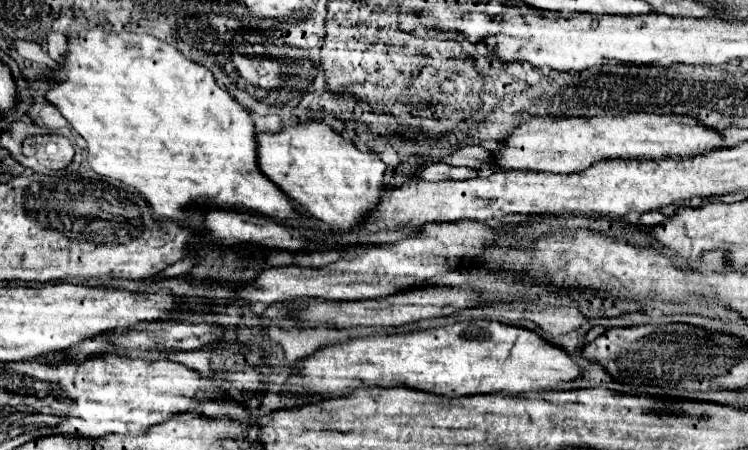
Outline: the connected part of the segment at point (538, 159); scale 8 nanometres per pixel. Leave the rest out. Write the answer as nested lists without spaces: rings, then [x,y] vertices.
[[[634,112],[628,116],[541,117],[522,122],[498,150],[496,162],[504,170],[572,174],[584,172],[590,164],[600,160],[690,160],[722,148],[724,136],[718,130],[704,126],[700,120],[694,120],[694,116]]]

